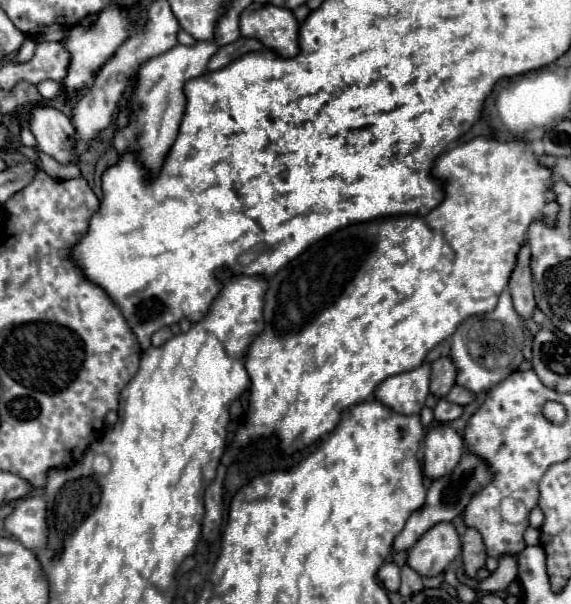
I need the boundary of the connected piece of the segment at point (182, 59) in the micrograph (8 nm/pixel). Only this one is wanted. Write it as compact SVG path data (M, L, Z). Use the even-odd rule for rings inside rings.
M212 40L196 42L192 46L176 44L172 50L164 52L156 58L150 58L138 70L138 76L136 76L138 88L136 88L134 96L130 98L130 102L134 102L134 106L138 106L136 124L132 122L130 126L126 126L126 130L122 130L122 134L112 136L112 142L118 150L118 154L128 152L128 150L138 150L140 162L146 168L156 172L162 166L164 156L168 154L170 146L174 144L174 140L178 136L178 126L180 126L180 120L182 120L182 114L186 108L184 84L206 72L206 66L216 50L218 50L218 46Z

